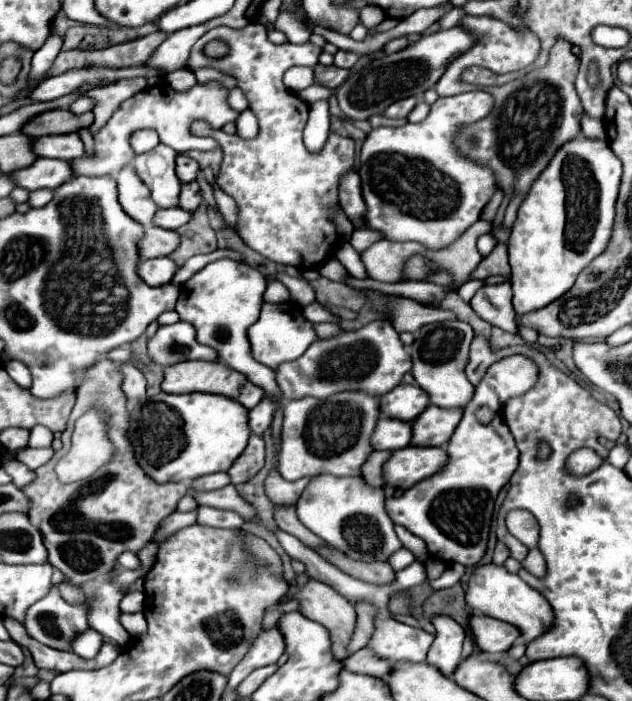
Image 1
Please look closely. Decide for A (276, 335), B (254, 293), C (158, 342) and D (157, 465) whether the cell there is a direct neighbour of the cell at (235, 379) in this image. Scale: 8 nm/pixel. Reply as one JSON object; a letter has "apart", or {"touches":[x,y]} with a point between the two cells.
{"A":"apart","B":{"touches":[244,375]},"C":{"touches":[191,359]},"D":{"touches":[208,393]}}

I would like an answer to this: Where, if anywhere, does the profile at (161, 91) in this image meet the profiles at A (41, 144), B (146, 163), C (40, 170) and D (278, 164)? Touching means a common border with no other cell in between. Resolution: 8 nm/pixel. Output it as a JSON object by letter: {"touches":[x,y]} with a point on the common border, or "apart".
{"A":{"touches":[77,158]},"B":{"touches":[157,145]},"C":{"touches":[71,168]},"D":{"touches":[208,125]}}

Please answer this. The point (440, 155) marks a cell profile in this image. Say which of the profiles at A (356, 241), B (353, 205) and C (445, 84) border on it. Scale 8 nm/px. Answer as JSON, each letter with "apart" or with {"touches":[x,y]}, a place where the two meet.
{"A":{"touches":[375,230]},"B":{"touches":[362,197]},"C":{"touches":[452,95]}}

